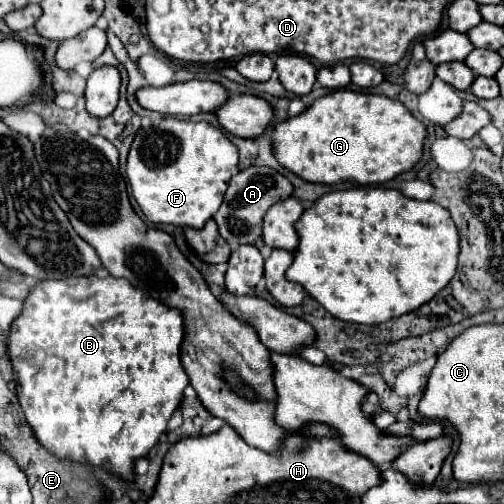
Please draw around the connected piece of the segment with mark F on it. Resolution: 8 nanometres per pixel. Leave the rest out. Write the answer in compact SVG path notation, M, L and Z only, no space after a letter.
M163 118L137 132L127 156L127 174L133 196L151 224L203 228L223 202L229 180L237 170L237 156L237 148L219 128L207 122Z

